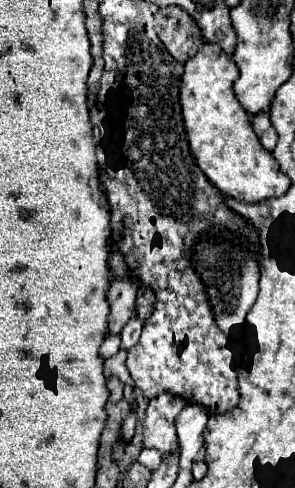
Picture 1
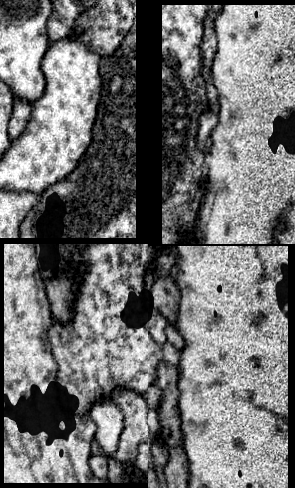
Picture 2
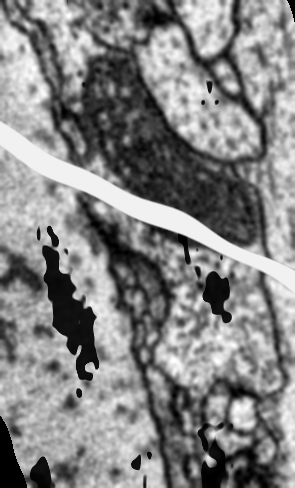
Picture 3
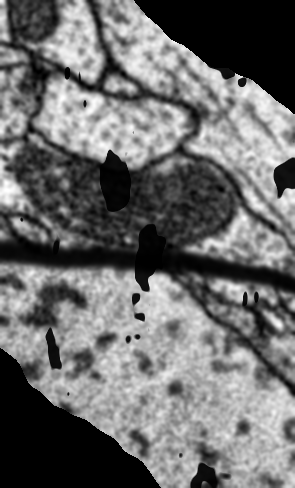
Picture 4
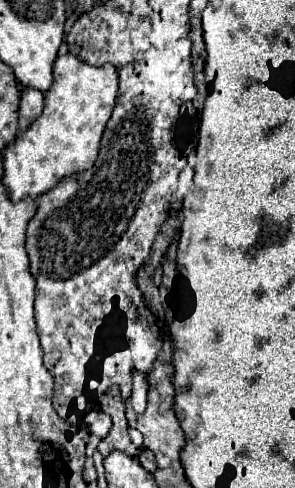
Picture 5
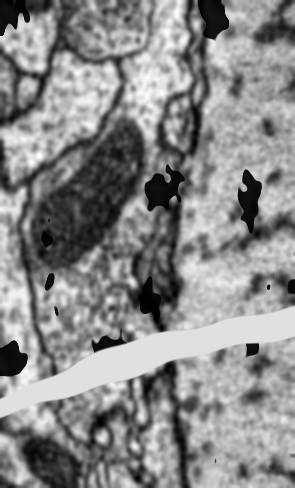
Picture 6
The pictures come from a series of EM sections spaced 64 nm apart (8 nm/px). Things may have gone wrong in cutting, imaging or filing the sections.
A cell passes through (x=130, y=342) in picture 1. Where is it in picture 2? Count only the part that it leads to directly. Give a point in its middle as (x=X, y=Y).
(x=157, y=323)

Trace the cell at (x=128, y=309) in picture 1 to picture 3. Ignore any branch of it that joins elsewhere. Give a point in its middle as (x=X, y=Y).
(x=134, y=298)

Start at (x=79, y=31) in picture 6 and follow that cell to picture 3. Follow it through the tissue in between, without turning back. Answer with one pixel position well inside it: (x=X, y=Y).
(x=119, y=21)

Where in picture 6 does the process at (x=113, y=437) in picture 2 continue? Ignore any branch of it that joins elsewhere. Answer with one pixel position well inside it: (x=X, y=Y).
(x=101, y=435)

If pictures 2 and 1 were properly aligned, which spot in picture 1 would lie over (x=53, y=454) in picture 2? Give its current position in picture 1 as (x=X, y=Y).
(x=245, y=460)

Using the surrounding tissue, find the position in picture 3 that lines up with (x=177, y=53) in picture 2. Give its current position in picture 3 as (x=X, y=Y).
(x=77, y=51)

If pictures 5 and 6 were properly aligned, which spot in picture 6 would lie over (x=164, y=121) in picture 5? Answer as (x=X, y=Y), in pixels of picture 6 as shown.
(x=162, y=113)

